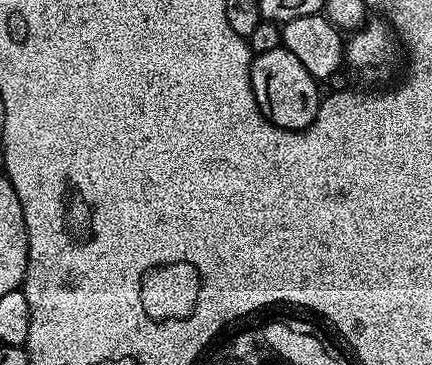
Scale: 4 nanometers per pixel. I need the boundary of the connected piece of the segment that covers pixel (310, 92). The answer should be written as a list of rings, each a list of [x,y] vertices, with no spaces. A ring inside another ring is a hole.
[[[283,46],[274,50],[266,50],[266,54],[255,54],[252,57],[252,69],[250,70],[250,82],[254,90],[254,98],[262,110],[262,114],[274,126],[294,130],[305,131],[314,122],[314,118],[320,109],[322,92],[319,92],[318,81],[286,50]]]

